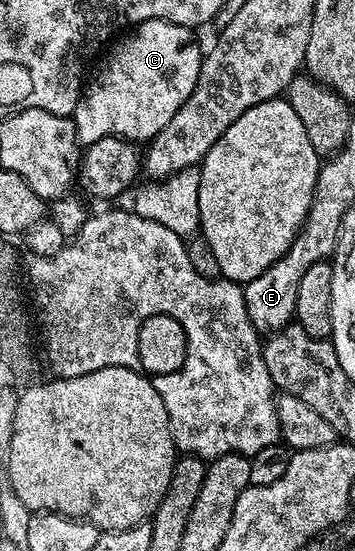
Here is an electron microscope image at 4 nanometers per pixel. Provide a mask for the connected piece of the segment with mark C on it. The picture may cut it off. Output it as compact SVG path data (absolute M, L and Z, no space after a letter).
M152 19L133 26L122 36L109 46L110 54L103 59L98 74L85 82L74 108L76 135L83 146L105 137L149 143L184 107L196 79L200 79L204 49L194 38L195 30Z

